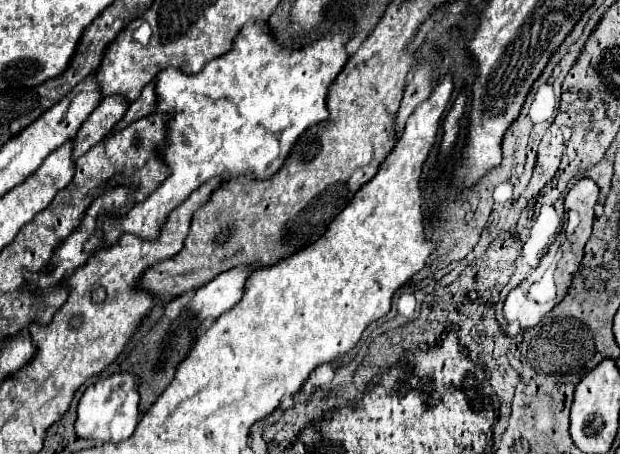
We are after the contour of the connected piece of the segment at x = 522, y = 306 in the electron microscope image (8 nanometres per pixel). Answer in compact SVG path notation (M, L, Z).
M580 179L564 199L564 225L556 241L550 245L548 253L540 259L538 267L528 273L528 277L514 289L504 301L504 319L508 323L518 323L520 329L530 329L540 323L540 319L550 313L566 295L574 273L584 255L584 245L592 233L594 205L598 199L598 185L592 179Z

